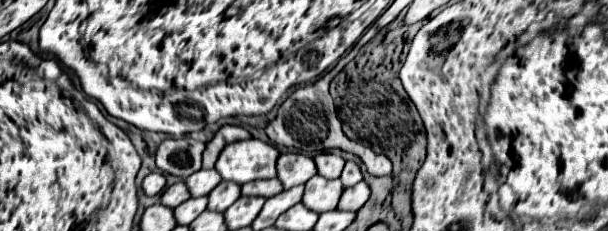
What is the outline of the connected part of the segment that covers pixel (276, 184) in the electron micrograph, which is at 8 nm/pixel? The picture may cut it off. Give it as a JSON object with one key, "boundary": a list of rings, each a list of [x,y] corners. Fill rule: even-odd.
{"boundary":[[[264,179],[264,181],[250,181],[242,185],[242,195],[258,195],[258,197],[274,197],[282,193],[284,187],[280,179]]]}

